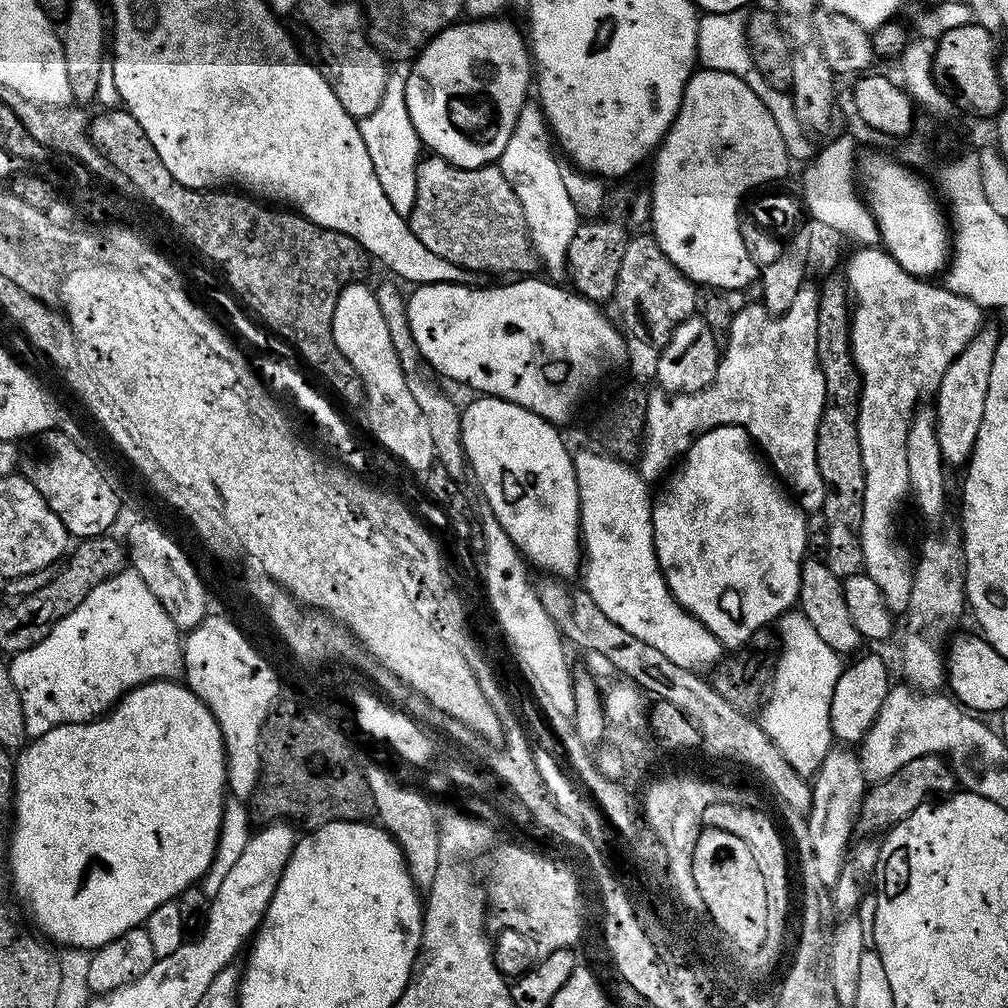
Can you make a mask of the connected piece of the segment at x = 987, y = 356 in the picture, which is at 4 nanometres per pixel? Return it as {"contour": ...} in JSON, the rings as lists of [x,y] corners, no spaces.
{"contour":[[[982,326],[970,338],[970,342],[950,362],[942,382],[934,393],[936,414],[936,433],[938,446],[945,465],[967,465],[972,457],[972,447],[978,438],[978,426],[982,426],[982,410],[986,410],[986,390],[990,390],[990,366],[994,366],[994,354],[1002,335],[1001,329]]]}

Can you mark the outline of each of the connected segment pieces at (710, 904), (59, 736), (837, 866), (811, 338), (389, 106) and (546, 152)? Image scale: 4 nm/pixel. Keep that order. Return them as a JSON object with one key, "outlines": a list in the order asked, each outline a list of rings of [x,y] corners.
{"outlines":[[[[715,826],[707,828],[697,835],[693,845],[694,881],[705,902],[704,912],[716,923],[723,939],[739,940],[745,948],[762,948],[766,938],[766,891],[754,854],[742,838],[734,838],[734,834]]],[[[173,679],[152,680],[138,685],[121,696],[107,714],[84,724],[63,724],[54,730],[46,730],[46,734],[35,737],[31,743],[19,753],[21,756],[17,755],[14,760],[16,821],[12,824],[12,841],[8,844],[8,864],[12,867],[10,884],[14,889],[14,896],[16,888],[17,898],[32,911],[33,922],[41,928],[39,931],[49,941],[57,940],[58,945],[70,948],[98,949],[114,938],[126,934],[126,930],[141,927],[148,916],[158,910],[158,906],[168,900],[176,900],[187,888],[203,881],[208,867],[212,865],[212,859],[216,857],[220,823],[224,821],[224,805],[228,792],[228,758],[224,754],[224,735],[220,733],[214,714],[187,684]]],[[[833,746],[822,758],[822,766],[811,777],[812,805],[806,817],[809,826],[811,849],[814,852],[816,873],[827,886],[835,884],[844,868],[846,855],[850,850],[852,824],[857,823],[860,803],[864,800],[866,781],[860,765],[859,755],[844,746]]],[[[805,286],[798,290],[798,294],[794,294],[794,302],[790,302],[790,306],[779,314],[769,312],[763,303],[748,302],[744,309],[733,315],[726,333],[728,341],[723,341],[720,365],[712,384],[700,392],[673,395],[671,399],[660,390],[649,391],[644,405],[644,438],[638,457],[639,476],[646,482],[659,481],[702,434],[718,426],[736,424],[748,431],[755,447],[766,457],[771,471],[799,504],[801,512],[811,514],[821,511],[828,491],[818,470],[816,439],[828,395],[818,362],[819,301],[819,291],[815,287]]],[[[412,60],[391,61],[388,64],[386,87],[378,109],[357,121],[359,133],[366,143],[366,150],[369,151],[383,193],[394,210],[404,217],[410,216],[413,210],[414,196],[417,194],[416,168],[422,154],[420,139],[417,138],[417,131],[414,130],[414,124],[410,121],[410,114],[406,108],[406,78],[410,78],[411,69]]],[[[530,98],[518,114],[518,122],[514,122],[514,134],[510,134],[506,150],[502,150],[498,167],[506,182],[510,182],[514,194],[518,194],[518,202],[528,227],[528,237],[532,240],[532,249],[535,250],[539,263],[543,267],[545,264],[552,272],[563,273],[568,261],[570,238],[574,238],[576,233],[578,217],[574,202],[570,202],[570,194],[566,194],[562,174],[558,174],[560,160],[552,153],[552,148],[554,149],[554,140],[544,110],[535,99]]]]}

